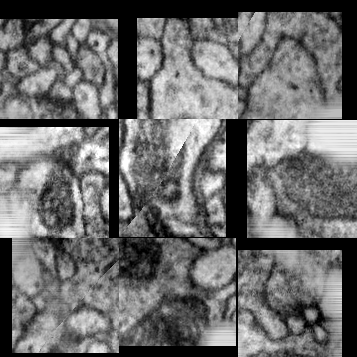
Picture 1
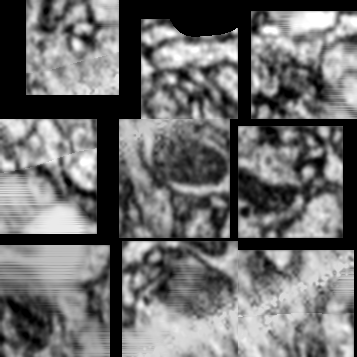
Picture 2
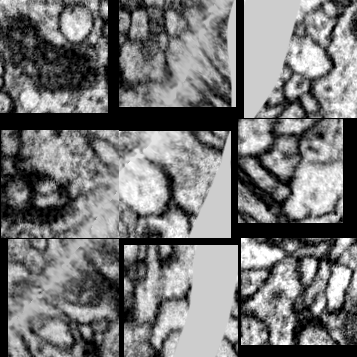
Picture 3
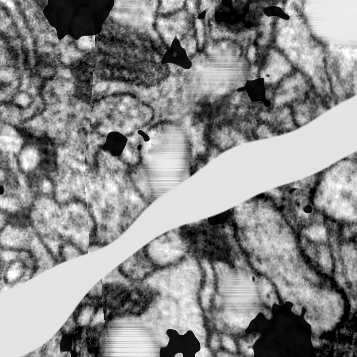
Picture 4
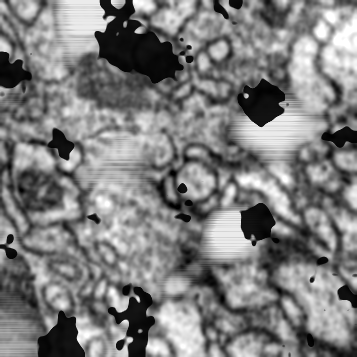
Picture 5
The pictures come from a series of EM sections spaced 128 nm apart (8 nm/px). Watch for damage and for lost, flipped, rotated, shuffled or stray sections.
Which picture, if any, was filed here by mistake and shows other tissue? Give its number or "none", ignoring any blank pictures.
none

